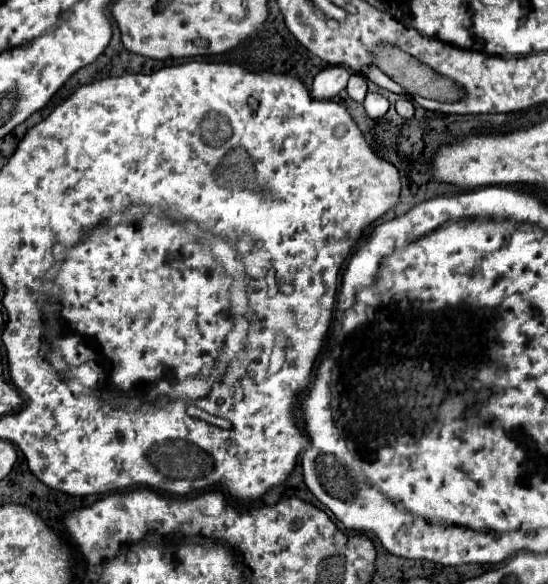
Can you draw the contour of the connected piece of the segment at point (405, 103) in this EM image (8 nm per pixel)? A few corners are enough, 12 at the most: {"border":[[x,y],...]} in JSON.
{"border":[[400,98],[396,112],[402,118],[414,116],[412,100]]}

